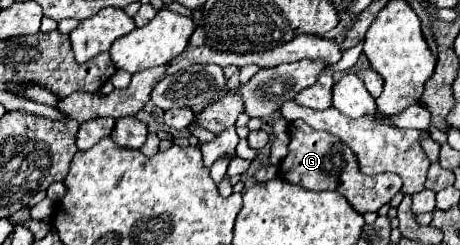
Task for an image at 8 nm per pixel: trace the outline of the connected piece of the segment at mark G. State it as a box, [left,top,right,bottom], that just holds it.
[279,119,401,213]

